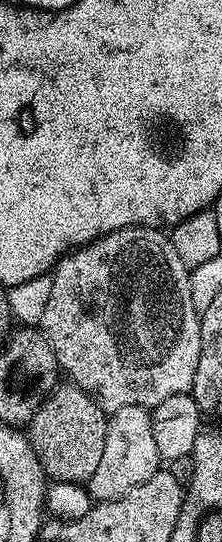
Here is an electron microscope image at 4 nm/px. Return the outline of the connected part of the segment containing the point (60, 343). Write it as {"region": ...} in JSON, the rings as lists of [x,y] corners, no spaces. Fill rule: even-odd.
{"region":[[[133,227],[119,229],[92,241],[89,245],[82,245],[65,253],[54,266],[54,276],[50,287],[50,300],[46,303],[46,311],[42,315],[39,328],[50,339],[50,347],[54,347],[54,355],[58,359],[63,376],[82,391],[86,391],[104,409],[105,413],[112,414],[118,407],[141,405],[149,411],[162,399],[170,399],[170,395],[191,393],[194,383],[194,371],[198,371],[198,359],[202,347],[202,331],[200,330],[200,313],[196,311],[190,297],[189,277],[190,269],[178,257],[171,236],[160,229],[145,229]]]}

